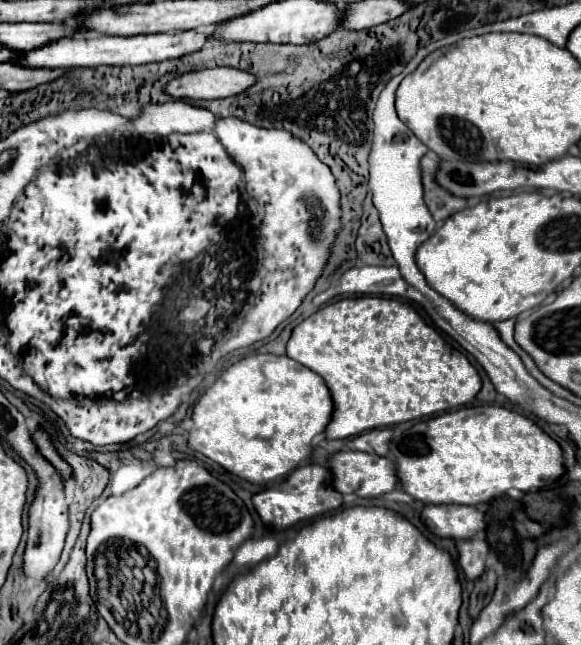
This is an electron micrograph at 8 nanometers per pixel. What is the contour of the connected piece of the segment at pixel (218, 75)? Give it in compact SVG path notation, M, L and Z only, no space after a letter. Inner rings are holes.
M216 67L174 77L162 91L172 99L222 99L246 91L254 81L254 75L240 69Z

